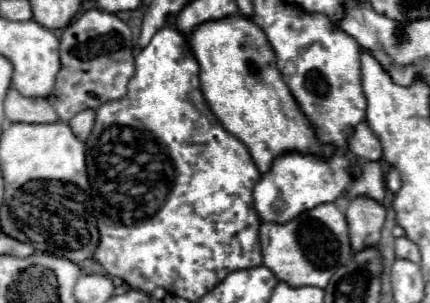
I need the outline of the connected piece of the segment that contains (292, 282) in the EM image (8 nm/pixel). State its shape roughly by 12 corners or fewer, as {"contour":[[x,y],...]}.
{"contour":[[324,203],[260,223],[262,265],[290,287],[326,287],[352,255]]}

